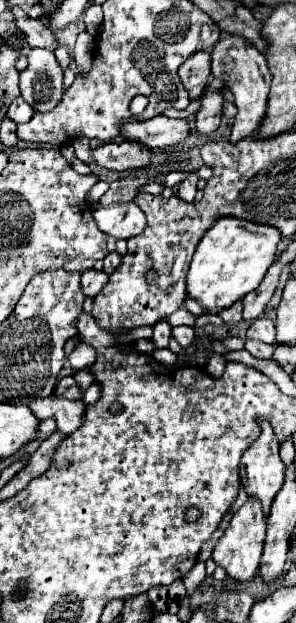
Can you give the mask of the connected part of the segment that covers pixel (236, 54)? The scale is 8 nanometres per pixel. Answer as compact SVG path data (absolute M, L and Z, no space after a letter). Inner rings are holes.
M224 33L212 51L212 75L226 81L228 89L236 97L238 115L234 117L230 141L236 143L236 141L242 141L244 137L256 133L260 129L260 121L264 119L264 113L266 113L268 89L270 89L270 81L272 81L272 73L268 69L266 57L256 47L252 47L248 41L244 41L242 37Z

